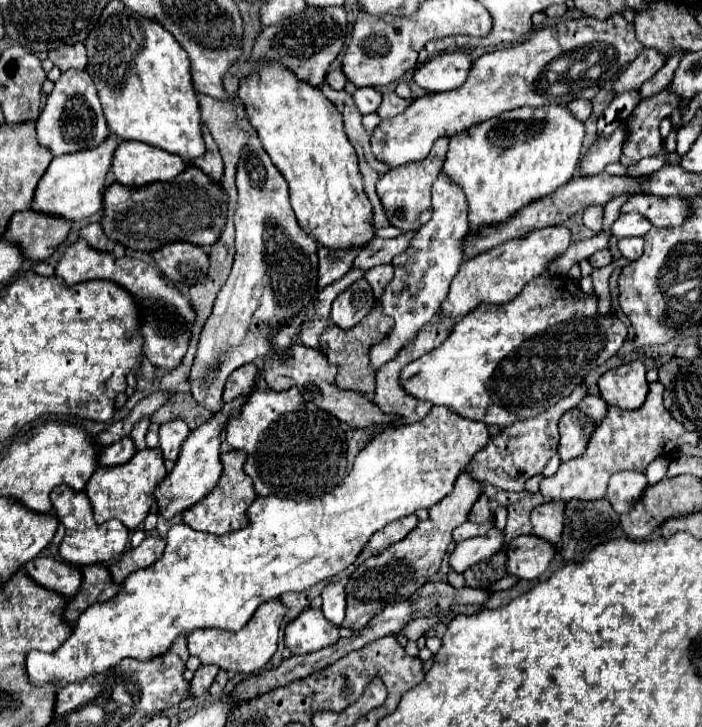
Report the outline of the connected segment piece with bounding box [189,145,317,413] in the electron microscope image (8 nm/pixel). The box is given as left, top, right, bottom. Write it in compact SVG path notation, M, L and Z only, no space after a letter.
M245 145L241 149L241 159L237 165L237 191L239 191L239 201L235 209L235 229L237 229L237 255L233 269L229 273L229 279L221 287L213 311L201 331L199 337L199 347L197 355L191 367L189 375L189 385L193 399L209 409L211 413L221 411L223 407L223 387L225 379L241 365L253 363L257 357L265 357L271 351L269 335L277 329L277 325L291 315L295 315L299 309L303 309L313 297L315 297L315 287L317 287L317 243L303 233L299 227L293 209L289 205L289 187L283 175L277 171L277 167L271 163L269 155L265 153L263 147L257 145Z

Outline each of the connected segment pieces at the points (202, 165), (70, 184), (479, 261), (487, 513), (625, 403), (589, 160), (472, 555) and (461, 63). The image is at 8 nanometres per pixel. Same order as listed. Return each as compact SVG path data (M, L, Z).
M211 147L207 149L207 153L199 159L193 161L199 169L205 171L205 175L209 175L213 181L221 181L223 177L223 161L221 161L221 155L219 155L219 149L217 147Z
M109 137L93 151L79 151L73 155L55 157L35 189L31 209L43 215L55 215L57 219L71 223L79 223L97 213L101 209L101 191L105 187L105 175L111 167L111 157L117 143L117 137Z
M553 225L529 231L519 239L511 239L487 253L461 263L447 299L441 303L439 315L449 315L451 319L461 319L473 311L479 303L507 303L535 277L539 277L547 265L561 257L571 245L571 231L565 225Z
M483 493L477 503L473 505L471 513L469 513L469 521L473 523L485 523L491 519L491 503L489 503L489 497Z
M641 361L625 363L607 371L599 379L601 397L615 407L621 409L635 409L641 407L647 397L647 379L645 379L645 365Z
M625 121L619 123L615 133L611 137L601 137L597 135L595 143L591 149L581 157L579 163L579 173L583 177L587 175L597 175L601 173L609 163L617 163L623 153L623 139L627 139L627 127L623 127Z
M493 527L483 537L473 537L463 543L457 543L453 553L449 555L449 569L455 573L465 573L471 565L491 557L501 547L503 547L503 533Z
M445 51L431 57L415 71L415 83L431 93L461 87L471 73L473 57L465 51Z

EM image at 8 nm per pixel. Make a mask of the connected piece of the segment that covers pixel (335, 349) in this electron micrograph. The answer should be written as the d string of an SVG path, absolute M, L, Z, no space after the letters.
M375 305L373 311L353 329L343 331L339 327L329 327L327 331L323 331L323 335L319 337L319 349L327 355L327 359L339 367L337 371L337 385L343 389L353 389L353 391L361 391L363 395L367 395L369 399L375 395L375 369L371 367L371 357L369 351L375 343L381 343L393 327L393 319L383 315L381 305Z

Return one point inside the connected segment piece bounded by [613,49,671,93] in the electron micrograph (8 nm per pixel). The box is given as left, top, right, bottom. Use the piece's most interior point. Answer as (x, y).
(649, 62)

